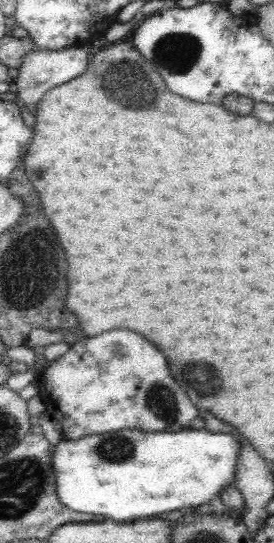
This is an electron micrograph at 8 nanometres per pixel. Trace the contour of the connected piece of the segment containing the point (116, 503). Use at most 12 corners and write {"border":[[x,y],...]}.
{"border":[[206,429],[105,431],[49,449],[56,500],[130,521],[233,484]]}

